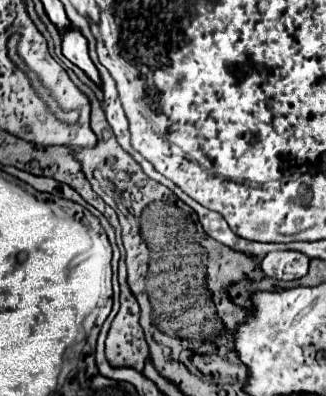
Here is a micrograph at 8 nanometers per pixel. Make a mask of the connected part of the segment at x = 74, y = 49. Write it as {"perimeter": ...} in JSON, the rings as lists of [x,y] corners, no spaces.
{"perimeter":[[[74,27],[66,29],[66,33],[62,35],[62,53],[66,59],[70,59],[74,65],[78,65],[98,87],[102,87],[100,73],[88,55],[88,43]]]}

